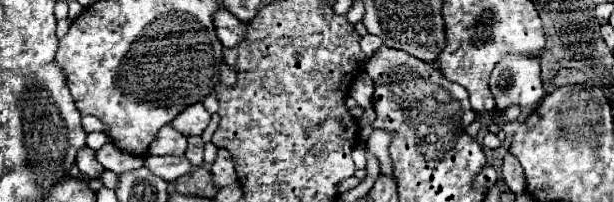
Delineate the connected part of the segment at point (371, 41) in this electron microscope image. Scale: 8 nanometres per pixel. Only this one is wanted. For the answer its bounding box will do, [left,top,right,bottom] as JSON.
[361,33,383,59]

